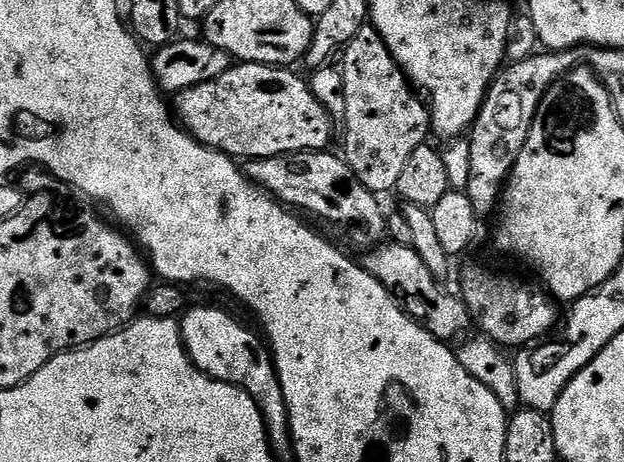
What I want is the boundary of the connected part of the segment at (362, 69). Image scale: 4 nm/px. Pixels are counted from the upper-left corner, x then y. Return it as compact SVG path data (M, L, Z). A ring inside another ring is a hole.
M366 23L356 32L343 49L344 55L339 68L345 88L345 162L363 187L378 195L392 194L411 151L426 144L425 136L430 136L428 104L415 92L372 24Z

